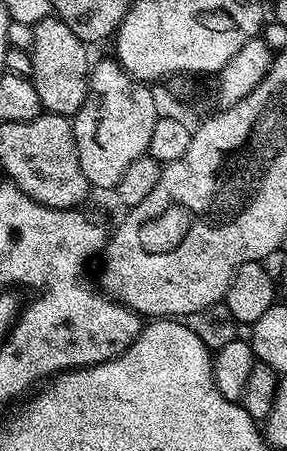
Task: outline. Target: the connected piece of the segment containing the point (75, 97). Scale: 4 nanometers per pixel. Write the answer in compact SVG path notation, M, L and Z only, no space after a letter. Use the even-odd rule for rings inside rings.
M50 16L34 26L32 46L29 49L32 60L30 80L41 96L44 111L49 114L75 115L85 104L87 85L91 82L93 58L87 55L88 43L75 35L60 18Z

